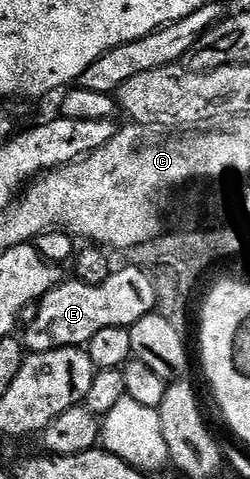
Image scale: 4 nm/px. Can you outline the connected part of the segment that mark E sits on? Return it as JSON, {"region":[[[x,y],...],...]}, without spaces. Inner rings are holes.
{"region":[[[125,268],[119,273],[118,270],[111,272],[110,277],[98,286],[70,279],[70,282],[59,283],[50,290],[37,302],[39,310],[36,319],[25,326],[25,348],[30,353],[47,353],[53,349],[86,347],[93,336],[104,328],[131,327],[140,318],[153,314],[158,304],[154,280],[143,269]]]}

